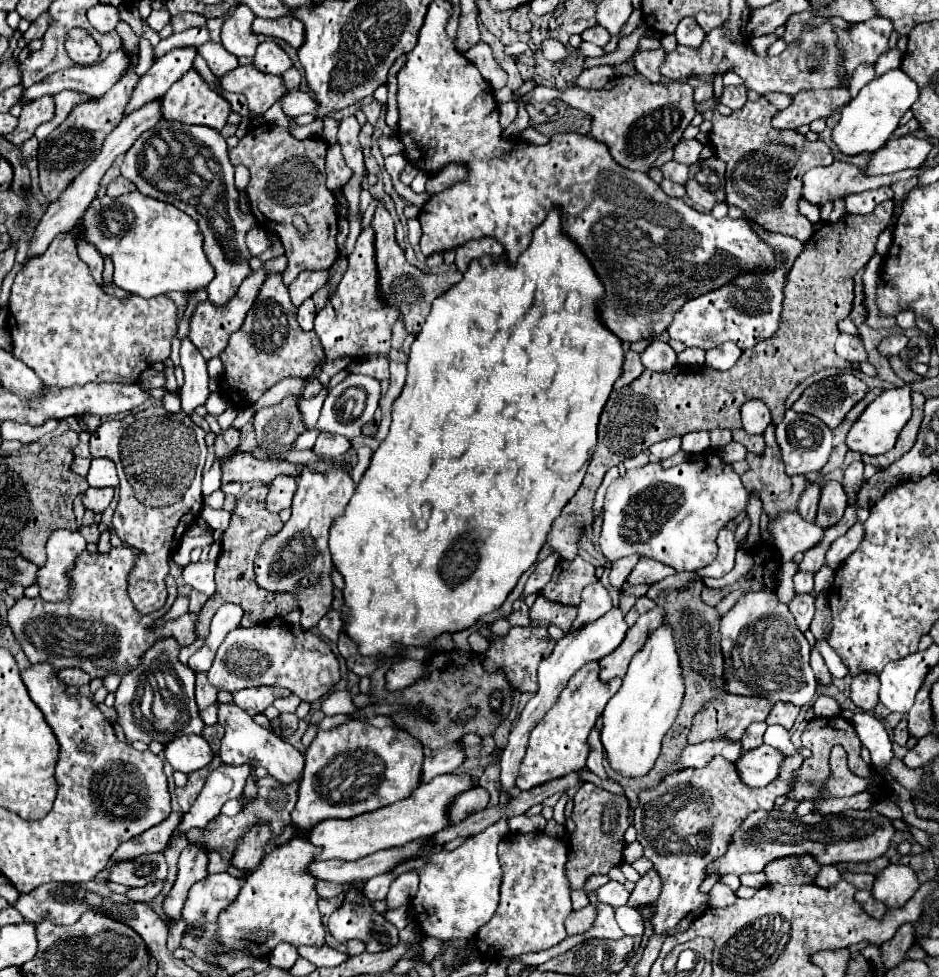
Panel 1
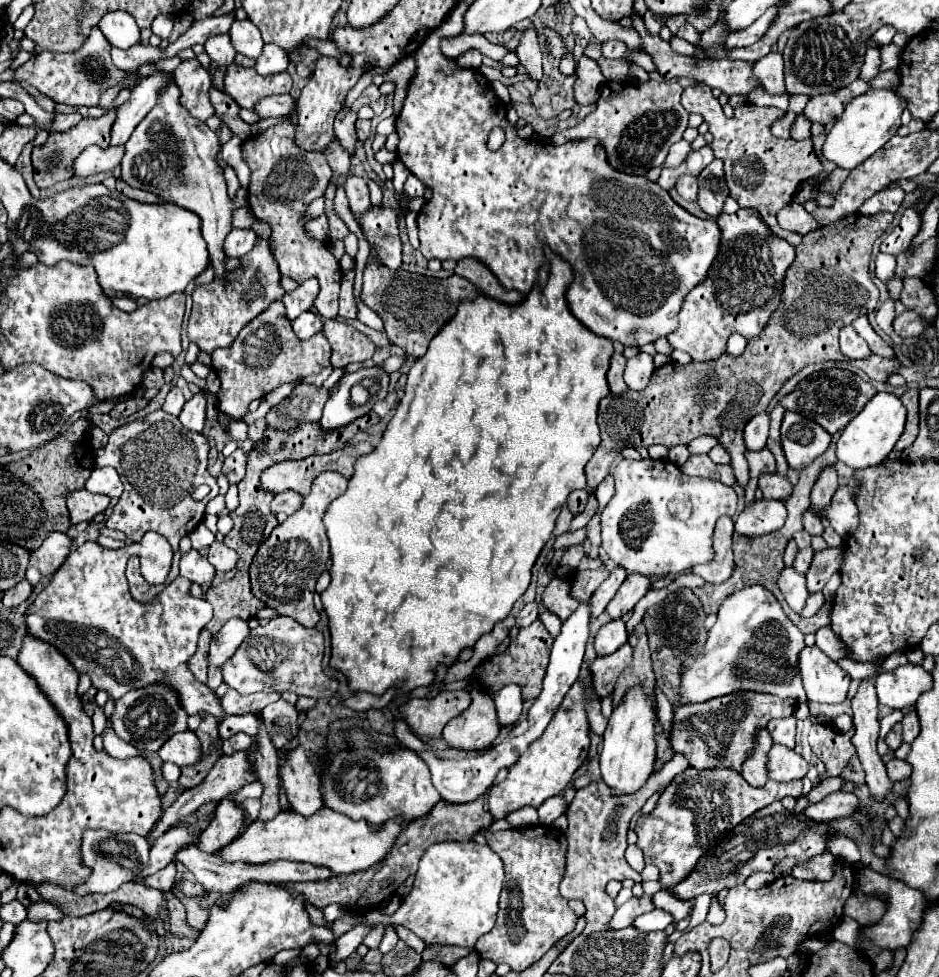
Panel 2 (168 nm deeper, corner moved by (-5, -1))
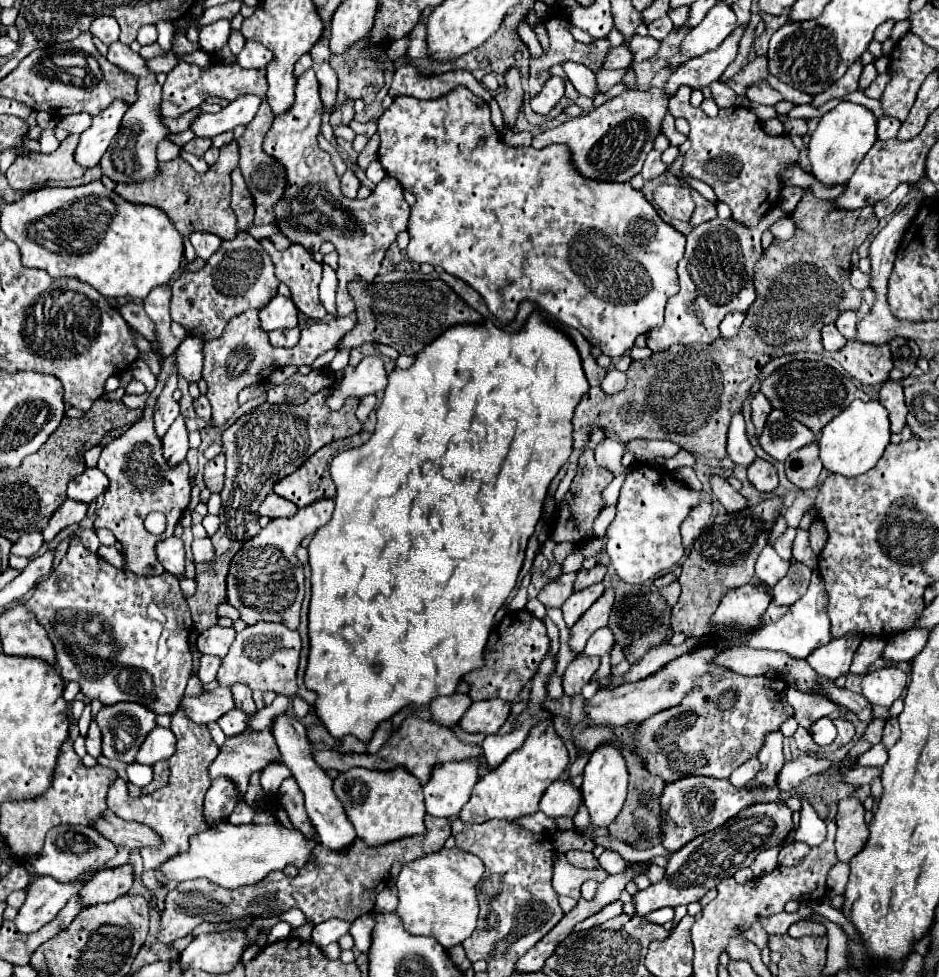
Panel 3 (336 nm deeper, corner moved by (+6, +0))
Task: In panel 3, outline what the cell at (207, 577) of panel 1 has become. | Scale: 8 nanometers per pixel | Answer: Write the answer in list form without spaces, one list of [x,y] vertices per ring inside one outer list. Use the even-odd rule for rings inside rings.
[[[170,536],[156,544],[156,558],[170,574],[184,574],[184,544],[180,538]]]

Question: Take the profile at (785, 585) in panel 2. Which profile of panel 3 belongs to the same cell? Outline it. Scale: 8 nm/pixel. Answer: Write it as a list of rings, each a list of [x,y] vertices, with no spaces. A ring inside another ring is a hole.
[[[766,546],[758,560],[756,560],[756,576],[766,582],[768,586],[774,586],[780,578],[784,578],[784,574],[788,572],[790,568],[790,562],[788,560],[782,560],[772,546]]]

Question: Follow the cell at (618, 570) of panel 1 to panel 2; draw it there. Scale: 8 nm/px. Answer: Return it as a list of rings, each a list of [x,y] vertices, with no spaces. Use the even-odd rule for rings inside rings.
[[[623,567],[611,569],[611,575],[603,581],[603,585],[593,593],[593,597],[589,601],[591,603],[591,617],[597,617],[607,607],[607,603],[615,597],[615,593],[621,587],[621,583],[625,581],[625,577],[627,577],[627,571]]]

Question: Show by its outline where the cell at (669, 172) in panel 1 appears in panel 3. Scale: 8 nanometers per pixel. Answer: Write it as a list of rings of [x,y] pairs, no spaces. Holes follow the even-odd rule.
[[[660,184],[654,190],[652,204],[676,220],[690,220],[694,212],[694,200],[690,190],[682,184]]]

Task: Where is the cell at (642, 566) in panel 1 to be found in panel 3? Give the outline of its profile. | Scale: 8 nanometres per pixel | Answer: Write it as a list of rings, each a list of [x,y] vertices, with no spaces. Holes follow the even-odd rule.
[[[606,590],[592,606],[590,610],[586,610],[586,614],[570,628],[570,638],[568,638],[568,646],[570,652],[574,654],[582,654],[586,640],[602,626],[608,624],[608,614],[612,610],[614,604],[614,592]]]

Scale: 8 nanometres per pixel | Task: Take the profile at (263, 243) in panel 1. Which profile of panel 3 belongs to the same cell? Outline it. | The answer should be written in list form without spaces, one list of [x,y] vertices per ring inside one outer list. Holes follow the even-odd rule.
[[[192,232],[192,234],[190,234],[190,242],[192,242],[196,254],[206,260],[206,258],[210,258],[210,256],[220,248],[220,242],[222,242],[222,240],[220,240],[218,236],[214,236],[214,234]]]

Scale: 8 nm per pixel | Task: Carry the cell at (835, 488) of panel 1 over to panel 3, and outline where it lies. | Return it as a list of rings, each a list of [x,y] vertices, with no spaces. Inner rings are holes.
[[[812,442],[812,444],[792,452],[792,456],[788,456],[788,460],[784,462],[784,470],[786,470],[788,480],[796,488],[800,488],[800,490],[814,488],[818,474],[822,470],[820,456],[818,456],[818,444]]]

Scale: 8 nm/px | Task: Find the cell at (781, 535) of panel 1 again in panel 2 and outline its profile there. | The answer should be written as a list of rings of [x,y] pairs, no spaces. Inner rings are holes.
[[[755,501],[735,519],[735,531],[745,537],[761,537],[783,527],[787,509],[781,501]]]

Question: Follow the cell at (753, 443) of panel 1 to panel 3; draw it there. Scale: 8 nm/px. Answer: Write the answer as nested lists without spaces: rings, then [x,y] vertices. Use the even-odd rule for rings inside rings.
[[[760,458],[756,460],[756,464],[748,468],[748,480],[754,484],[758,492],[772,492],[778,488],[776,468],[770,462],[760,460]]]

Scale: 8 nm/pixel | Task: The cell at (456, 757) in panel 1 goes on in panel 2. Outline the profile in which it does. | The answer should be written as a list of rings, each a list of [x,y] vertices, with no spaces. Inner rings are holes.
[[[473,687],[471,699],[471,705],[443,729],[443,739],[447,745],[463,753],[489,749],[499,735],[495,703],[491,697],[481,687]]]

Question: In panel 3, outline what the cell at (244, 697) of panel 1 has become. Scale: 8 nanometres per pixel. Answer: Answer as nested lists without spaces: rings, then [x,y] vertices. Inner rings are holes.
[[[218,686],[214,690],[202,692],[200,696],[184,696],[180,702],[180,708],[186,712],[186,716],[196,724],[208,724],[218,720],[222,714],[234,708],[232,692],[230,688]]]

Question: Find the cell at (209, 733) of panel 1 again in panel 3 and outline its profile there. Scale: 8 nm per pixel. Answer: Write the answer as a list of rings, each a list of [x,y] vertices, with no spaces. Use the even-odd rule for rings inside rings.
[[[158,762],[152,766],[152,770],[154,770],[154,778],[148,786],[142,788],[142,794],[150,794],[168,782],[168,762]]]

